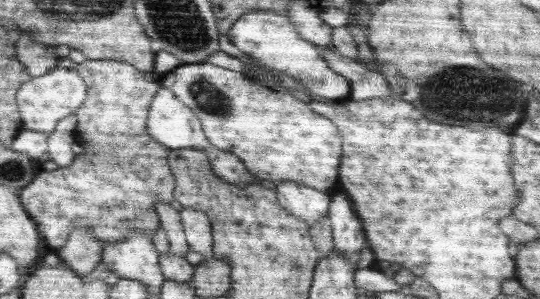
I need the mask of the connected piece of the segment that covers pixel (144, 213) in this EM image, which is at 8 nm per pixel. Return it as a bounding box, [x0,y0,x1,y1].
[19,59,175,252]

